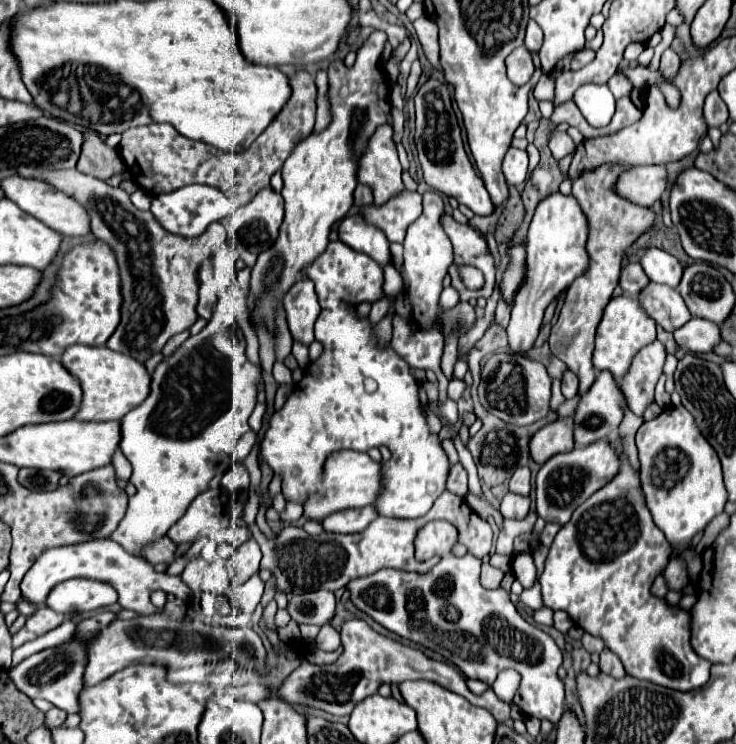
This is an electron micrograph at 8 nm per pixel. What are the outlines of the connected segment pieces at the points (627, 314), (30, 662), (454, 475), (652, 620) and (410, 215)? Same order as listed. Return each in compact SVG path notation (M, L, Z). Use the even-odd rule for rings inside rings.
M615 297L609 301L603 321L597 329L595 351L593 351L593 367L597 371L609 371L613 377L623 377L629 371L631 359L649 343L655 341L655 321L643 313L631 297Z
M100 611L95 613L89 619L83 619L79 623L77 629L77 637L71 643L65 643L61 647L55 649L45 649L39 651L27 659L23 659L21 663L13 665L7 669L9 679L15 683L15 687L25 693L29 699L47 699L51 701L55 707L67 711L67 713L77 713L79 711L79 703L77 697L79 693L85 689L83 687L83 669L85 669L85 643L99 633L105 625L109 625L113 619L117 617L116 613L111 611Z
M453 465L447 477L447 491L465 497L467 493L467 471L463 469L463 465Z
M619 437L613 439L615 449L621 453L621 471L617 477L607 483L603 489L593 493L577 511L567 525L559 529L555 535L549 555L545 559L545 569L539 577L543 605L557 611L563 609L573 619L577 627L583 631L601 637L605 647L619 655L625 671L637 679L653 681L661 687L675 691L693 691L701 689L709 681L711 663L699 657L689 643L689 623L691 617L687 611L679 607L671 607L665 599L657 599L651 595L653 579L665 569L671 553L671 545L661 533L661 529L653 523L651 513L645 505L645 497L641 491L639 475L631 469L627 455L621 447Z
M403 191L381 207L361 207L361 213L367 221L379 227L391 243L403 243L407 227L421 215L421 195L417 191Z

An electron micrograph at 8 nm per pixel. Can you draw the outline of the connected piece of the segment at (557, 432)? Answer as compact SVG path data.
M563 417L563 419L557 419L557 421L541 427L529 441L531 457L539 465L557 453L565 453L571 449L573 449L573 421L571 421L571 417Z

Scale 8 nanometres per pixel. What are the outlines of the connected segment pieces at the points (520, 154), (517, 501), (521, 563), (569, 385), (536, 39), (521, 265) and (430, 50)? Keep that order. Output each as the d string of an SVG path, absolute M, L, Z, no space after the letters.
M509 149L503 159L503 175L509 185L521 185L527 181L527 153L521 149Z
M508 491L501 501L501 515L505 519L525 519L529 513L529 497L521 497Z
M529 553L517 555L517 557L513 559L513 573L515 573L515 579L523 585L523 589L533 587L535 579L537 579L537 571L535 571L533 557L531 557Z
M565 371L565 375L563 375L563 395L567 397L567 399L571 399L573 395L577 395L577 389L579 389L579 379L577 379L577 375L573 373L573 371Z
M529 21L529 25L527 25L527 35L525 35L525 47L527 47L529 51L539 51L539 49L541 49L541 43L543 43L541 27L539 27L535 21Z
M509 247L509 265L501 279L501 295L513 303L515 291L519 289L525 275L525 247Z
M419 17L417 21L413 21L415 25L415 31L417 31L417 37L419 37L419 43L425 51L425 57L427 61L439 69L439 45L437 45L437 25L427 19L427 17Z

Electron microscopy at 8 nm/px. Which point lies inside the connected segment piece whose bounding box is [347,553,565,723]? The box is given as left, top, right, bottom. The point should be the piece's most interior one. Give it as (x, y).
(447, 610)

